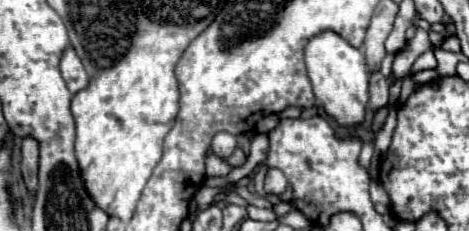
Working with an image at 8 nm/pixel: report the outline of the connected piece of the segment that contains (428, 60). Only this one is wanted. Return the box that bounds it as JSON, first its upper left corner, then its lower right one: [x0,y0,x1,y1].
[410,45,437,75]

